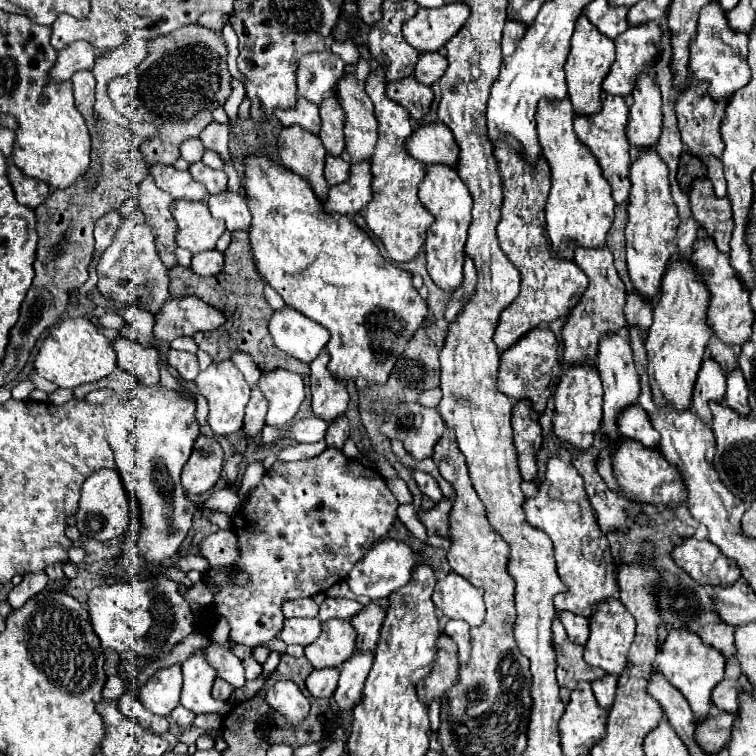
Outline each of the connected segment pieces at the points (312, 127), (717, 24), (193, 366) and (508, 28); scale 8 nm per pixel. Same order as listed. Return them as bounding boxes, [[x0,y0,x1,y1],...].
[[274,96,322,136],[690,2,750,100],[168,350,200,382],[502,18,526,58]]

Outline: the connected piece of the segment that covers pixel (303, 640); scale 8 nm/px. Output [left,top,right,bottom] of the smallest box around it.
[280,618,322,646]

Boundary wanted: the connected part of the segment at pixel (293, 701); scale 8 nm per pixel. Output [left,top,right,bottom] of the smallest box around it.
[266,684,310,724]

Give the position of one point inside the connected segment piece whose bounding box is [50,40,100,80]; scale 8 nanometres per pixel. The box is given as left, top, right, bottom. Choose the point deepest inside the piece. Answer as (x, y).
(79, 56)

